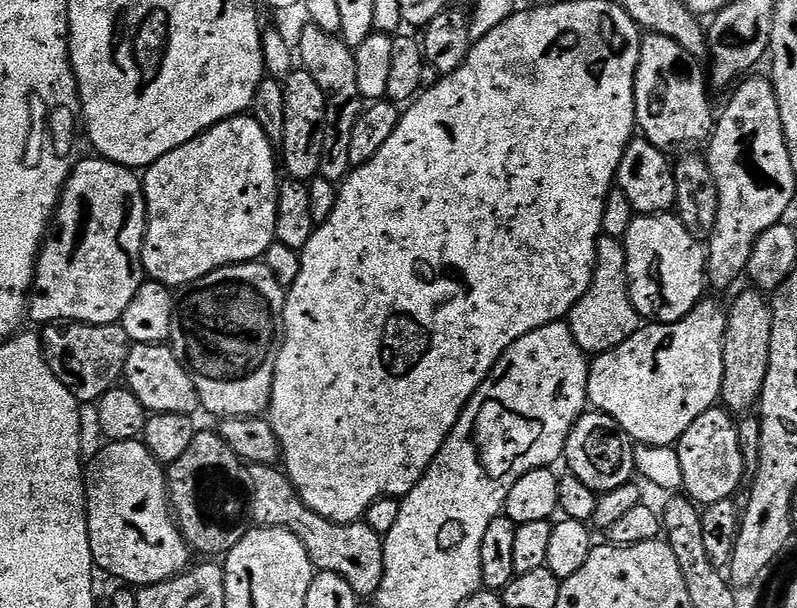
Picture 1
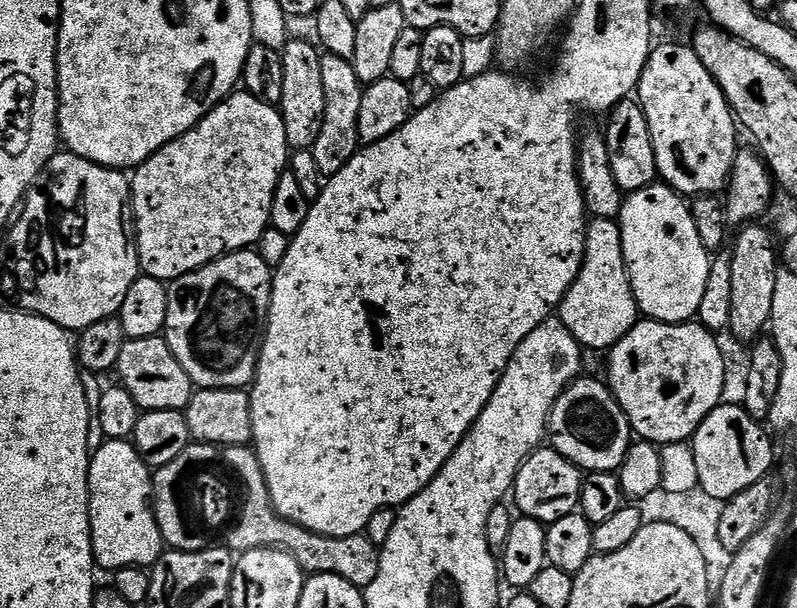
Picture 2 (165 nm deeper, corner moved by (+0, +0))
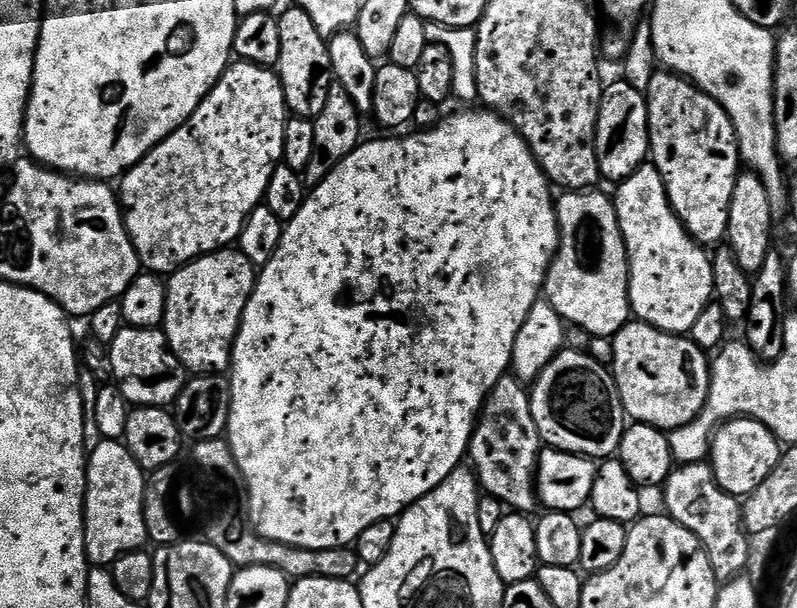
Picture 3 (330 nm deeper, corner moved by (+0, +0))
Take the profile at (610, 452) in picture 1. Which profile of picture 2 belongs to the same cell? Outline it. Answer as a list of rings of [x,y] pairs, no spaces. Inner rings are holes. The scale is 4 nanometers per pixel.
[[[584,379],[573,380],[572,385],[554,402],[552,413],[548,415],[547,439],[558,454],[562,454],[570,463],[575,464],[585,473],[616,472],[620,463],[626,458],[628,447],[634,442],[632,427],[607,383],[603,379]]]

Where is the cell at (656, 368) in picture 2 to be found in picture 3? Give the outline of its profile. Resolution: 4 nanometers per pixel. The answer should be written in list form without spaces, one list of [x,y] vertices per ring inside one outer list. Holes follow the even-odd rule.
[[[630,322],[616,333],[611,344],[610,371],[629,421],[671,430],[686,426],[700,413],[712,377],[710,360],[705,349],[687,335]]]

